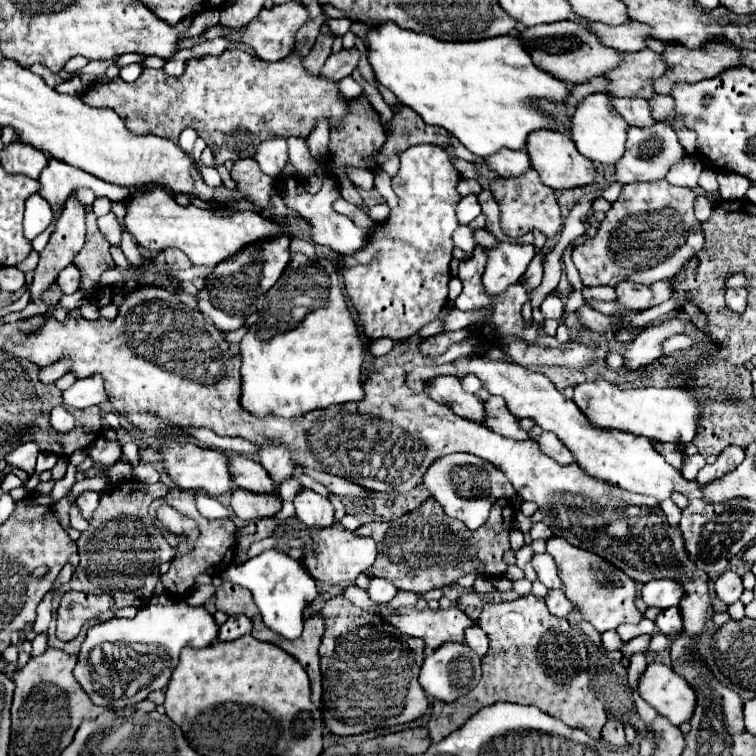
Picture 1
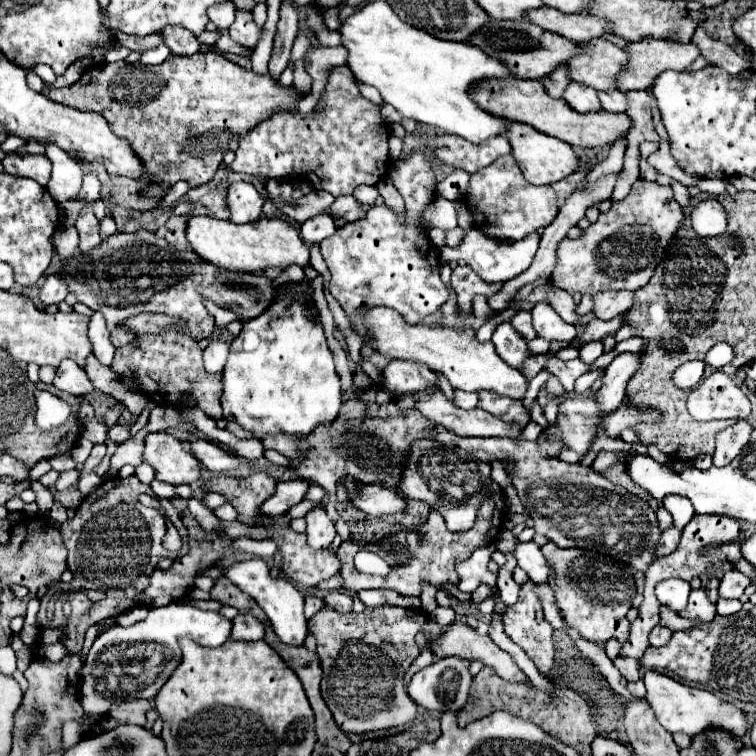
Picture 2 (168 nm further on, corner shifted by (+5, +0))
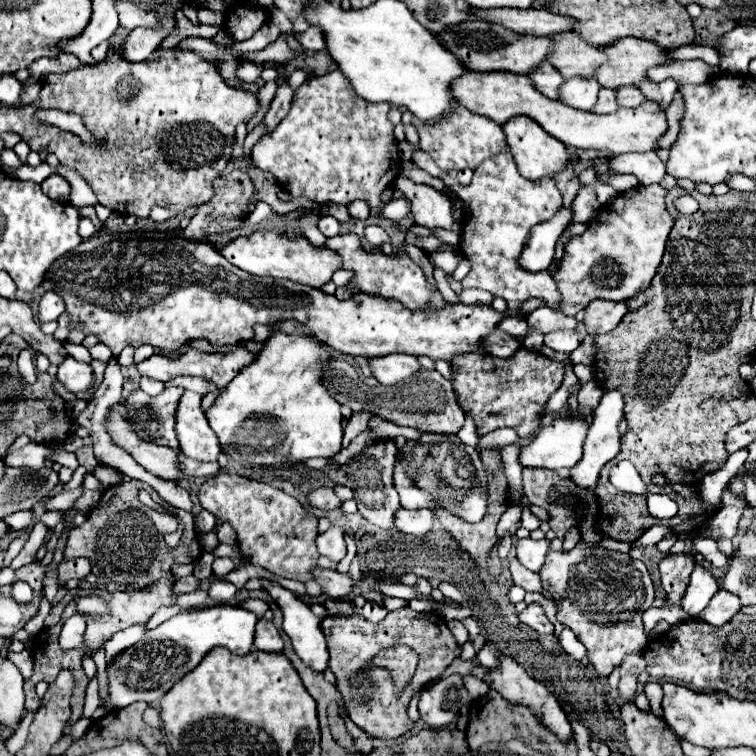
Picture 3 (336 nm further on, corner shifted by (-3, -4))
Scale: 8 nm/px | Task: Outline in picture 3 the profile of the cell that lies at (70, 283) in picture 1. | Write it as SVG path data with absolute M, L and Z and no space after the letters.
M46 291L40 299L40 311L38 311L38 319L44 321L56 321L60 317L60 313L64 311L64 301L62 297L58 297L54 291Z

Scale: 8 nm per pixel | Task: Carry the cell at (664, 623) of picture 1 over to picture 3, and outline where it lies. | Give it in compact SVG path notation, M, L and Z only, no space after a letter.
M720 589L720 593L716 593L710 601L710 605L700 613L700 619L706 621L708 625L714 627L722 627L732 615L736 615L740 609L740 601L736 601L736 597L732 597L732 593Z

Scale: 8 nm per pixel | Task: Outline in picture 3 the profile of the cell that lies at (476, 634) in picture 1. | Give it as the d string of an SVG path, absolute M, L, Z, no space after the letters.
M468 675L468 677L464 677L464 685L466 685L466 689L472 693L472 697L474 699L478 699L478 697L482 697L484 693L488 693L488 683L484 681L484 679L480 679L480 677L474 677L474 675Z

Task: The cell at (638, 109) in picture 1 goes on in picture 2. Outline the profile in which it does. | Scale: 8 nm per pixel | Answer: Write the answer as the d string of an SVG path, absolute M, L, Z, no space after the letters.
M612 89L608 93L598 93L602 109L610 113L624 113L626 111L626 95L618 89Z

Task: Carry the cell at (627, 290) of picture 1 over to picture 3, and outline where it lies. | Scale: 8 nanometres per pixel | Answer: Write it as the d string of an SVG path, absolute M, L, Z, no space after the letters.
M594 299L586 307L584 325L590 335L600 335L612 331L622 317L628 313L626 301L606 301L606 299Z

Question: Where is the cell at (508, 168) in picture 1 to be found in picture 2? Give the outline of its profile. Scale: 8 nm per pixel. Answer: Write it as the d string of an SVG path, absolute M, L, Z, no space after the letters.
M440 135L428 139L428 149L440 163L474 173L496 161L500 155L508 155L510 143L506 137L492 137L480 145L472 145L456 135Z

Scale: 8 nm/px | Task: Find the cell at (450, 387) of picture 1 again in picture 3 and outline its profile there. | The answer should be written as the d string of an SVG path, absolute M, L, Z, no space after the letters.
M394 353L392 357L376 357L376 359L368 359L368 361L370 361L374 377L382 385L388 385L388 387L400 385L408 377L414 377L422 371L422 365L412 355Z

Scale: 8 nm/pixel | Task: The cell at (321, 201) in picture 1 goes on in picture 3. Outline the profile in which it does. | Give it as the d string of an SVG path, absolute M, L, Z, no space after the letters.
M322 217L318 221L318 229L326 235L326 237L336 237L340 233L340 223L334 217Z

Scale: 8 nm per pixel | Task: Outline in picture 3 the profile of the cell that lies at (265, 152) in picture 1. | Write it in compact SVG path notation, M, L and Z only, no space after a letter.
M340 69L326 73L324 77L308 77L294 93L290 113L280 121L280 125L262 137L252 147L252 165L268 171L276 181L292 195L306 195L318 203L342 203L350 205L356 199L366 201L372 209L382 207L382 191L398 177L402 169L398 143L394 139L394 125L388 119L388 103L370 103L364 101L352 89L348 77Z

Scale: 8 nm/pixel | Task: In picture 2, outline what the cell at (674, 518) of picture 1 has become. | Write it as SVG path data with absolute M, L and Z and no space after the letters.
M670 527L668 531L664 531L664 533L662 533L662 537L660 537L660 544L658 544L657 547L656 559L667 556L668 553L672 553L672 551L676 549L678 541L680 541L680 533L678 533L678 529L676 529L676 527Z

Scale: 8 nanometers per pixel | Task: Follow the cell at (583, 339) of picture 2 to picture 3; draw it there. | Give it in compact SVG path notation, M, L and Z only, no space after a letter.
M586 335L586 339L580 343L580 347L576 351L570 353L572 363L584 363L584 365L592 365L596 355L596 343L592 335Z

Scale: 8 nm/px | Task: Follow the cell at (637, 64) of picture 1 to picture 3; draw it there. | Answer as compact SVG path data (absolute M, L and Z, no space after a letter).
M560 33L560 37L552 37L552 41L556 41L556 53L552 53L552 65L556 65L560 73L564 73L564 79L572 79L572 77L590 79L594 77L596 69L604 65L604 61L608 59L600 47L586 43L578 33Z

